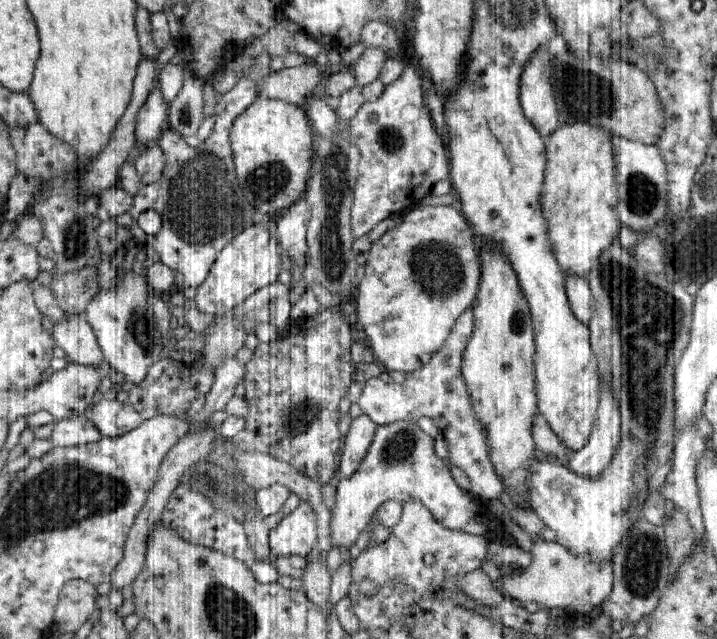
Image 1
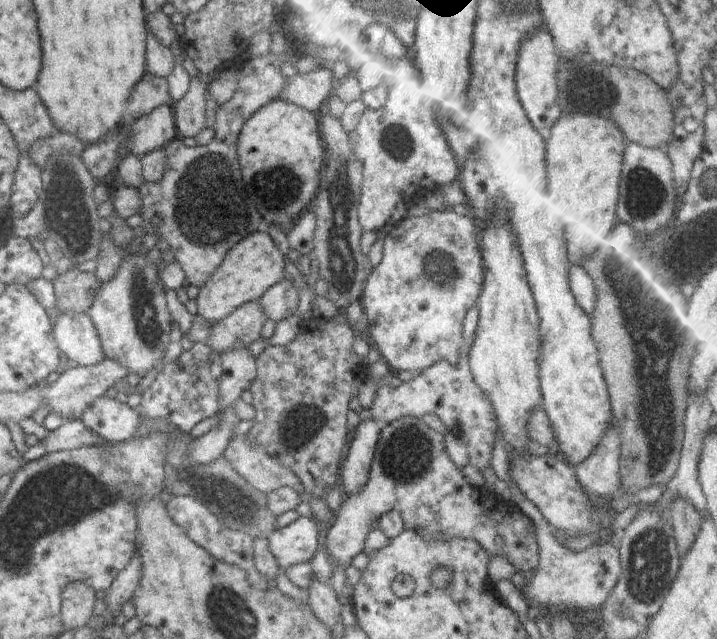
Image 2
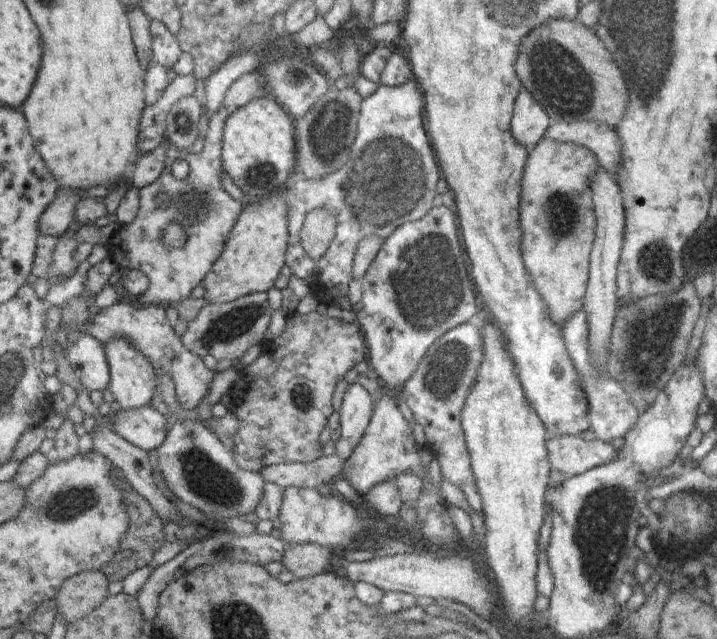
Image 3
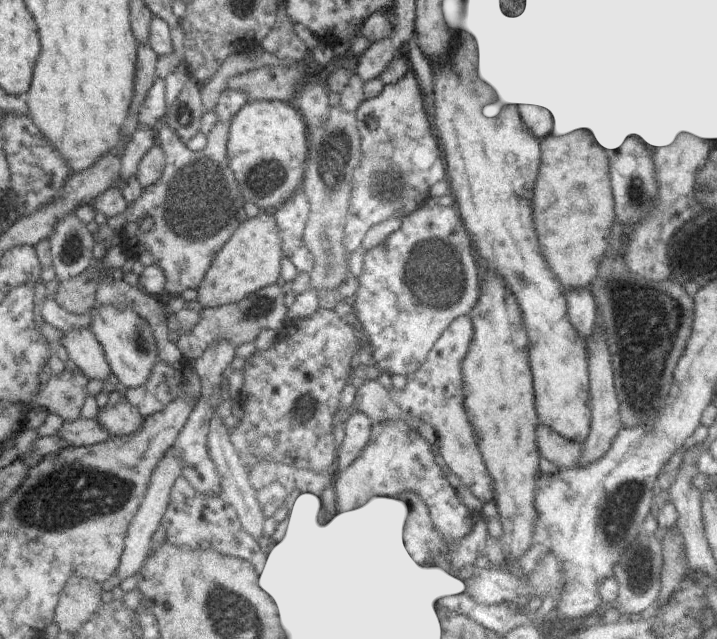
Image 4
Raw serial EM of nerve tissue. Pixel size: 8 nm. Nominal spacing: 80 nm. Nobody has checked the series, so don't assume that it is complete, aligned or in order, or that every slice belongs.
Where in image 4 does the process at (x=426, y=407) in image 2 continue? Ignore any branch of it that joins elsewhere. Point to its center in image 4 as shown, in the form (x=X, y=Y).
(x=434, y=396)

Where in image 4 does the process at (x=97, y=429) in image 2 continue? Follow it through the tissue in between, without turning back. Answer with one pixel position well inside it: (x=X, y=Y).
(x=122, y=420)

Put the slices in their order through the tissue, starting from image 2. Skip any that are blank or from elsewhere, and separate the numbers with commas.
2, 1, 4, 3

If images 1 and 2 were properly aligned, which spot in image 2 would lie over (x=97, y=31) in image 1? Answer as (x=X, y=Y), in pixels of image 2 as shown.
(x=101, y=34)

